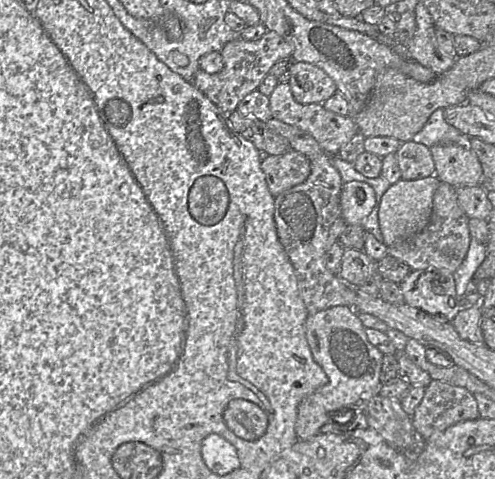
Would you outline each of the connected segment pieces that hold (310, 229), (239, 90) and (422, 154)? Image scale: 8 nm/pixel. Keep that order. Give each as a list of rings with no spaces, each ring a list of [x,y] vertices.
[[[322,152],[316,157],[308,158],[311,164],[308,178],[274,197],[277,235],[294,267],[299,293],[309,315],[334,306],[348,306],[354,309],[357,286],[342,280],[325,265],[327,251],[338,242],[347,225],[340,205],[343,181],[332,163],[332,155]]]
[[[273,31],[266,32],[257,41],[245,41],[240,37],[228,42],[220,51],[223,68],[220,72],[209,74],[199,69],[190,81],[225,115],[236,111],[239,102],[249,93],[256,91],[278,61],[290,59],[293,44]]]
[[[410,140],[402,142],[395,154],[401,179],[417,180],[435,174],[430,147]]]

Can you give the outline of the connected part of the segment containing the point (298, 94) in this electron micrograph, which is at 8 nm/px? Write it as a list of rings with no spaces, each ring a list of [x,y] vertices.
[[[294,61],[288,84],[294,99],[300,104],[322,104],[337,92],[332,78],[307,62]]]

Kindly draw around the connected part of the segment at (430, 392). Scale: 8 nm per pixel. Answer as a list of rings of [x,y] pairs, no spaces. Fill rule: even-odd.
[[[435,379],[425,387],[423,399],[411,416],[414,428],[426,440],[454,424],[479,417],[473,393]]]

